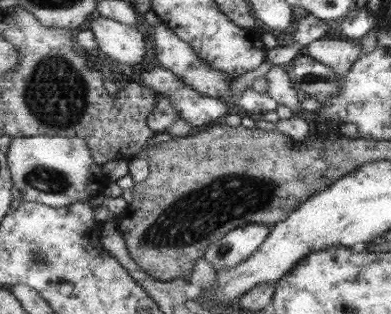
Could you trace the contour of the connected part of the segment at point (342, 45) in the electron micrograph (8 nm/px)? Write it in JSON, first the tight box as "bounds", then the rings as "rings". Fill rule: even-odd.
{"bounds":[307,38,363,76],"rings":[[[322,38],[307,45],[307,55],[332,66],[340,75],[345,76],[358,61],[363,45],[348,38]]]}

